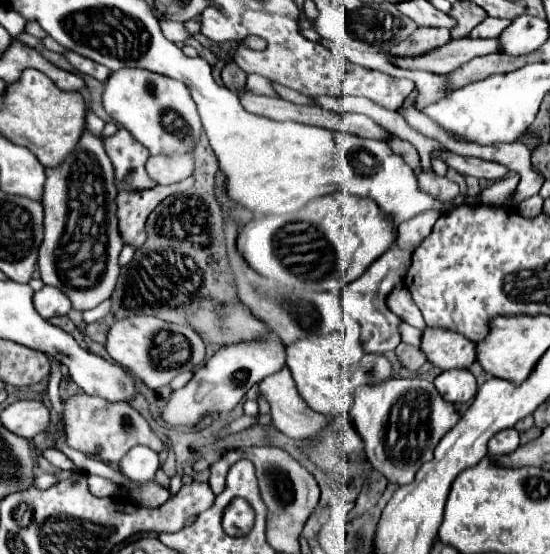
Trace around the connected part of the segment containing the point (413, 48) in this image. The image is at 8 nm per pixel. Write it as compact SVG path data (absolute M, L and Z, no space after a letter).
M418 27L412 37L406 37L400 41L394 49L392 55L422 55L438 45L444 45L450 39L448 29L436 29L436 27Z

